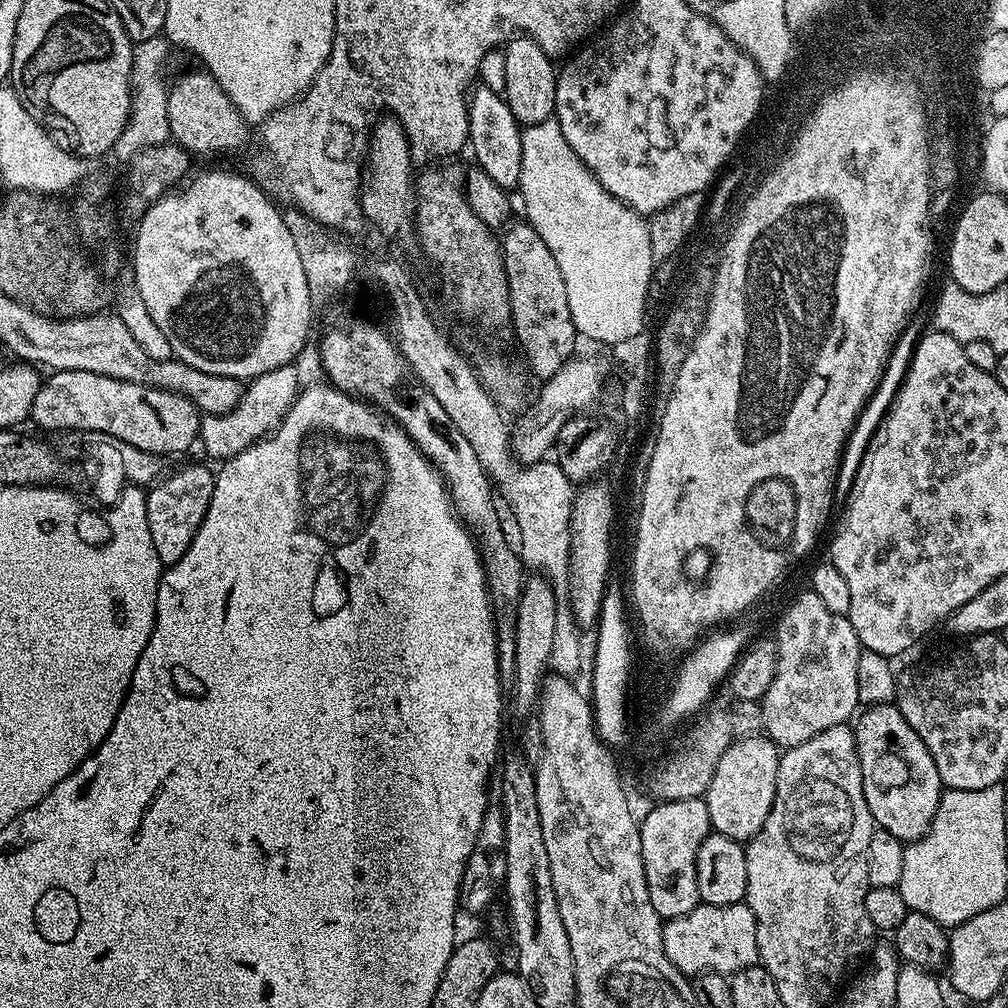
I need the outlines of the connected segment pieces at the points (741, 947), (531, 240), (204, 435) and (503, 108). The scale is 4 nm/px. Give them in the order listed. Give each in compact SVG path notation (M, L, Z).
M701 902L694 910L690 910L690 914L682 914L664 924L664 949L666 958L670 958L670 962L674 962L674 966L678 966L678 970L689 978L695 978L702 972L731 974L742 968L753 967L760 959L754 910L750 910L744 902L730 906L714 906Z
M509 223L500 246L510 290L510 328L516 331L516 340L524 347L527 371L532 371L537 381L543 382L558 374L566 361L573 359L578 333L574 318L570 318L570 302L566 302L566 282L562 282L562 270L558 270L558 262L554 262L550 246L542 242L532 224L516 223Z
M295 363L278 366L278 370L270 370L247 381L234 410L217 416L201 415L198 444L204 447L205 454L213 456L216 462L223 462L242 454L242 450L269 436L286 418L290 406L301 391L302 383L296 367Z
M483 86L473 87L468 97L468 121L468 142L471 151L476 151L475 163L499 188L519 189L524 159L524 143L520 137L522 126L514 114L510 114L510 106L503 95Z

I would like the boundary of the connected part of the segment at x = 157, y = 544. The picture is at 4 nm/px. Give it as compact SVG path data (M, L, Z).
M188 464L178 469L169 480L163 480L147 493L146 522L150 522L150 539L154 541L154 550L158 550L161 565L167 566L178 562L182 554L190 550L190 542L194 542L194 534L198 534L202 518L206 518L216 477L213 469L204 464Z

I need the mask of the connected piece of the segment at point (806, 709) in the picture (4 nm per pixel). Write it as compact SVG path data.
M804 590L781 614L780 621L776 624L774 639L776 648L780 651L778 666L774 682L770 682L770 690L766 690L763 700L759 701L764 732L768 739L781 749L787 750L802 746L802 742L810 742L814 734L822 734L822 730L830 730L830 726L848 724L861 707L858 698L858 658L862 649L858 634L854 634L854 626L847 616L834 614L834 610L829 610L823 604L822 598L818 598L818 594Z

